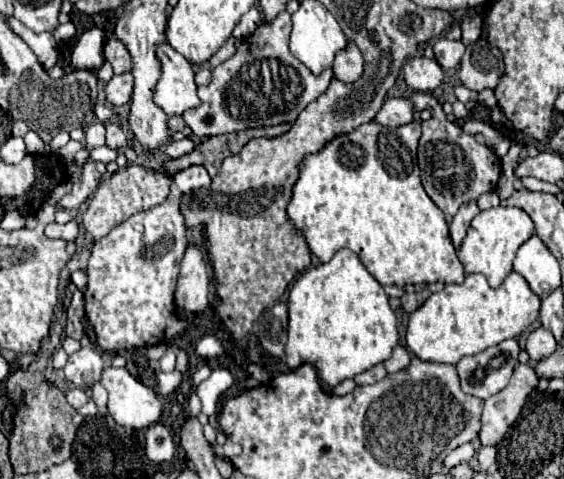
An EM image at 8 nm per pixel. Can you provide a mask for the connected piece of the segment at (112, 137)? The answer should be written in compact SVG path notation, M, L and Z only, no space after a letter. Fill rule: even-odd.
M108 120L104 126L106 129L107 146L110 146L110 148L120 148L120 146L126 146L126 136L124 136L122 128L120 128L116 122Z

